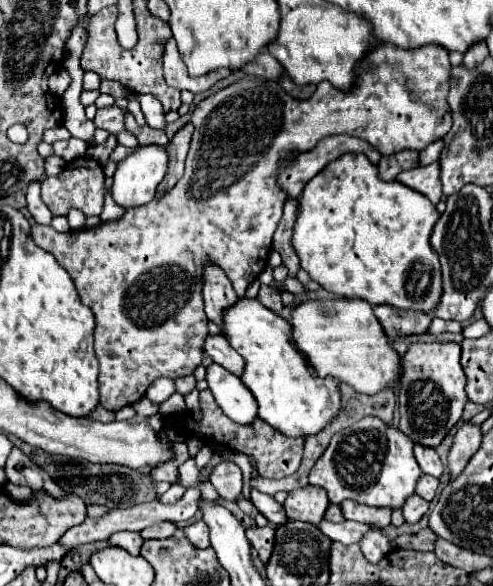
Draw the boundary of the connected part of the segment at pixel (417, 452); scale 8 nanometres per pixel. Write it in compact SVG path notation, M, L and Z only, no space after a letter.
M414 444L414 456L416 456L416 460L418 460L424 474L430 474L430 476L436 476L436 478L442 474L442 462L440 462L434 448Z

